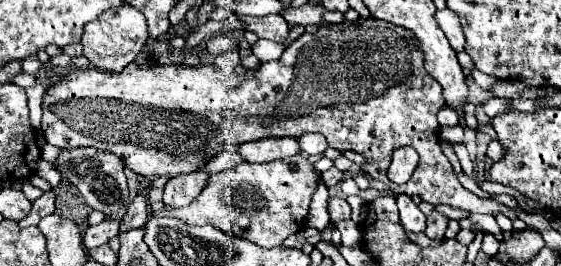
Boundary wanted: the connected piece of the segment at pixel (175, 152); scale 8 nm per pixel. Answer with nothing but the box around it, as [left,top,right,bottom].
[42,18,516,220]

